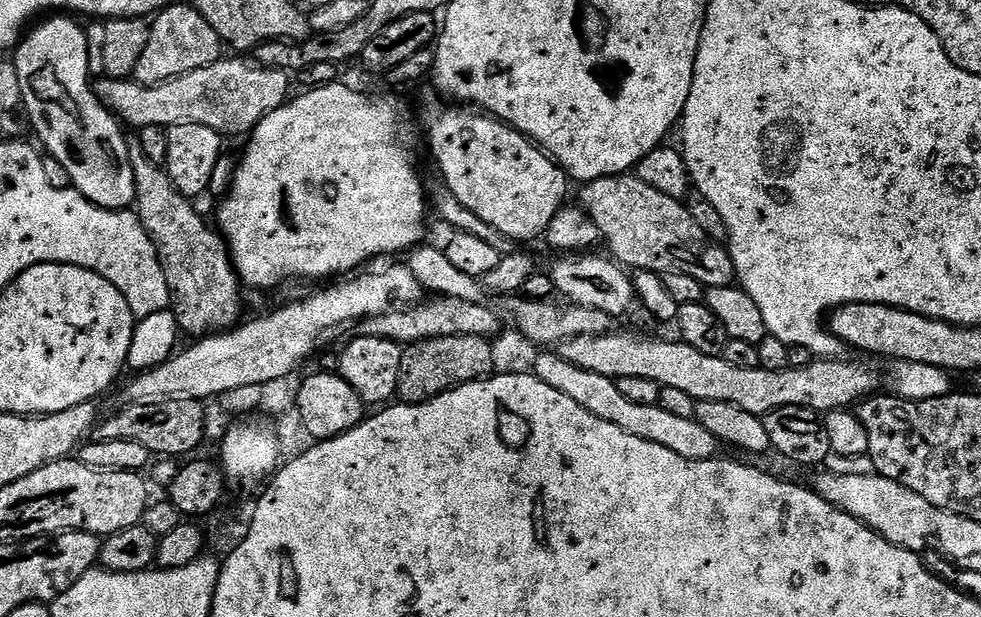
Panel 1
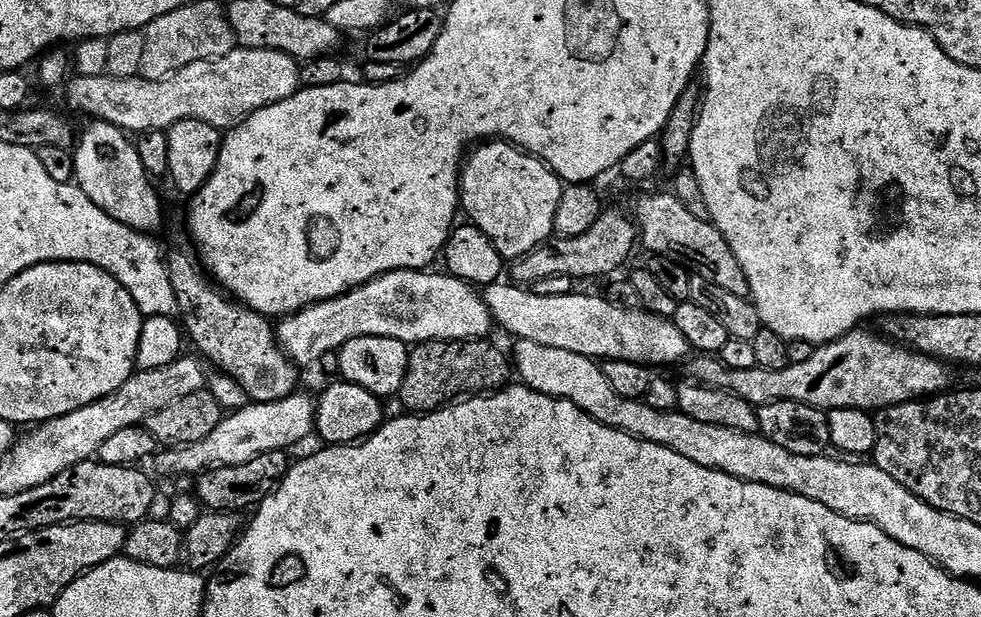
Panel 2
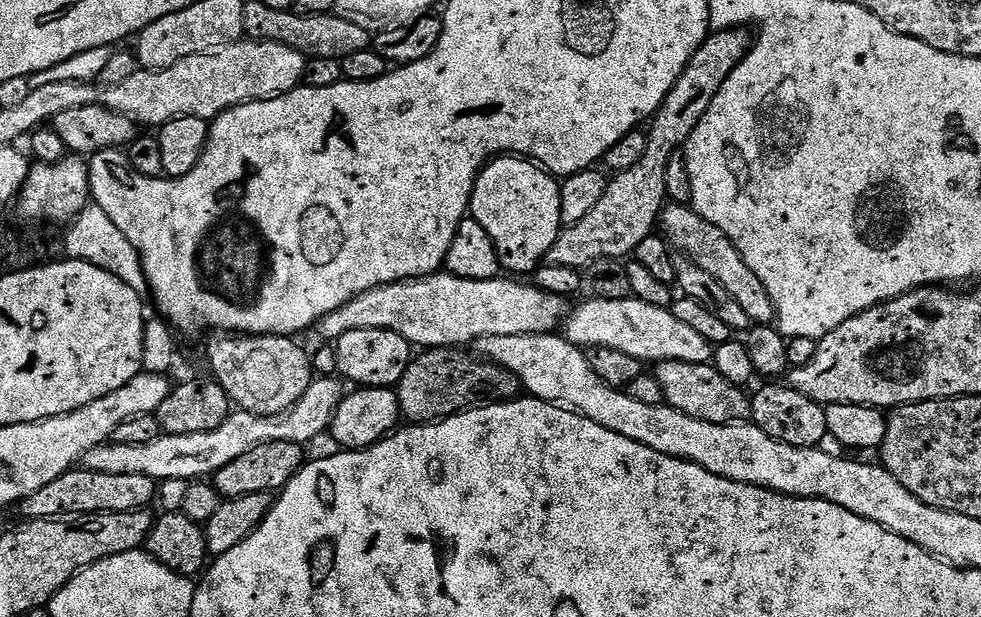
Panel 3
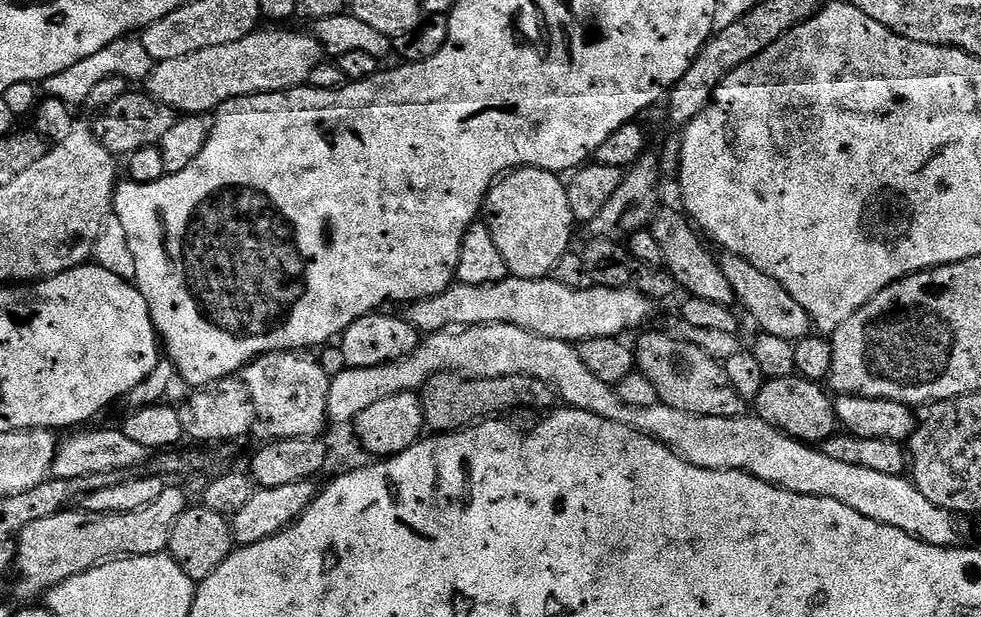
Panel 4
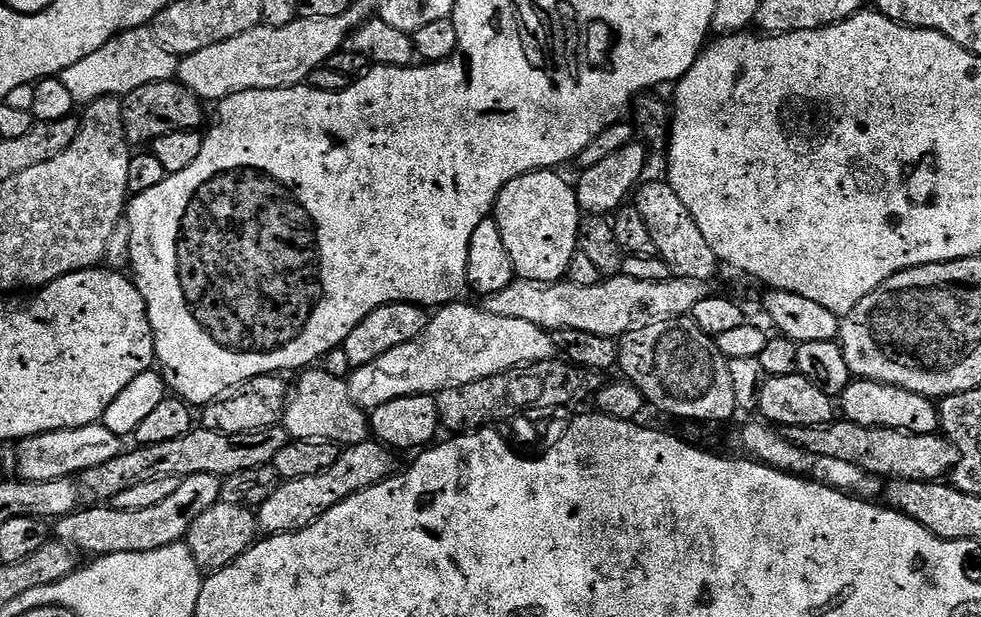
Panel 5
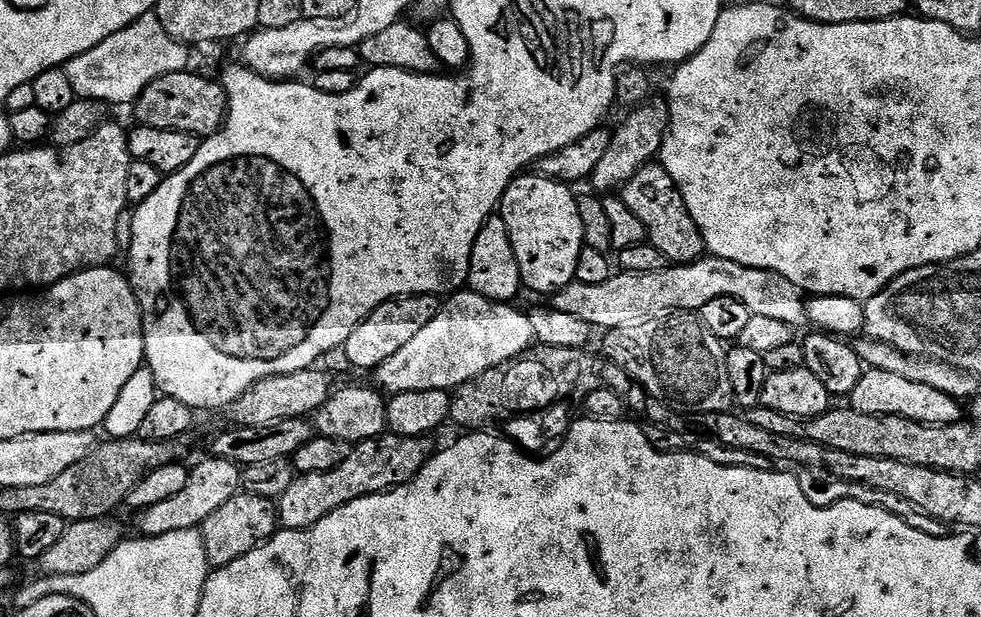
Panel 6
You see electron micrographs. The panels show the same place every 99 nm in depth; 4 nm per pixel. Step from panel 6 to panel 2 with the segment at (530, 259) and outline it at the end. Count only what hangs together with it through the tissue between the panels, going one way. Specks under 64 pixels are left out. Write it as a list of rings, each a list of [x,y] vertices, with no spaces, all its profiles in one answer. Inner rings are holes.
[[[484,142],[467,157],[463,165],[460,174],[460,206],[463,215],[468,215],[465,217],[478,230],[482,230],[490,242],[494,242],[494,250],[498,250],[500,257],[505,262],[515,262],[530,254],[539,244],[547,244],[553,239],[556,230],[554,214],[558,214],[558,202],[564,189],[560,177],[532,153],[507,142]]]

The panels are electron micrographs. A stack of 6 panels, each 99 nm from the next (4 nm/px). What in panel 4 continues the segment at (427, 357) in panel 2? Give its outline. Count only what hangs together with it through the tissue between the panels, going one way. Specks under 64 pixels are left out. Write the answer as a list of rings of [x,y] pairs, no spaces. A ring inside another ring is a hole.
[[[439,372],[426,381],[418,395],[424,411],[424,423],[436,434],[461,432],[464,428],[479,424],[481,420],[500,418],[508,414],[504,412],[516,412],[519,408],[548,410],[558,400],[556,392],[546,382],[537,376],[522,374],[502,378],[474,378],[458,372]]]

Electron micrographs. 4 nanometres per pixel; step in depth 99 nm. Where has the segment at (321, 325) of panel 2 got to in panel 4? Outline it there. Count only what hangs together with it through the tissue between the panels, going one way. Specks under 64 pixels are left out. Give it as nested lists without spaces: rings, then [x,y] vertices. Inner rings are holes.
[[[509,275],[497,284],[470,286],[453,283],[451,288],[425,300],[407,305],[406,319],[421,333],[454,328],[457,324],[509,324],[530,330],[542,338],[579,342],[607,336],[623,337],[631,328],[639,329],[652,316],[654,301],[635,286],[624,288],[571,288],[551,278],[523,280]]]

